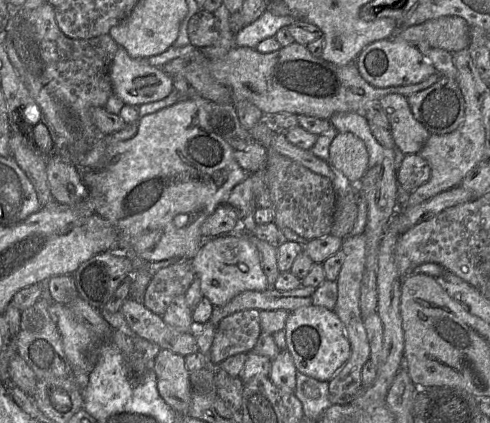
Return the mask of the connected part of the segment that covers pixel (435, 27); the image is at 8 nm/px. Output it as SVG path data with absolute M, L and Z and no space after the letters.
M444 16L422 24L401 28L396 36L409 43L425 42L431 47L451 53L465 49L470 43L470 26L458 16Z

